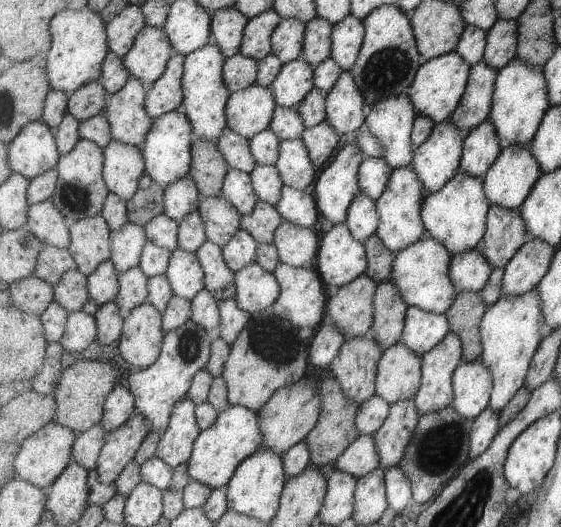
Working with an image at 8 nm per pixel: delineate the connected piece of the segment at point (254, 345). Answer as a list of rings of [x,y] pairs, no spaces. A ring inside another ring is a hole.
[[[276,314],[264,315],[252,319],[249,326],[238,336],[236,342],[231,345],[230,358],[226,362],[223,378],[226,380],[229,391],[229,402],[231,406],[246,406],[257,413],[274,397],[274,394],[290,384],[302,381],[308,370],[308,350],[311,339],[300,338],[300,330]]]

